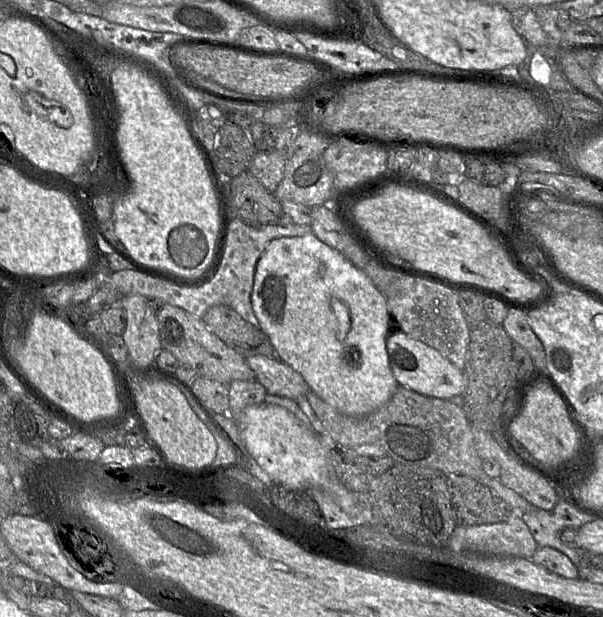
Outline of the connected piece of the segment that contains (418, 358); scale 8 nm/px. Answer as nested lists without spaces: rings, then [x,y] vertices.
[[[400,330],[389,331],[386,349],[391,371],[400,386],[409,388],[421,395],[439,399],[450,399],[455,395],[464,395],[467,378],[464,370],[457,368],[435,348],[413,339]]]

